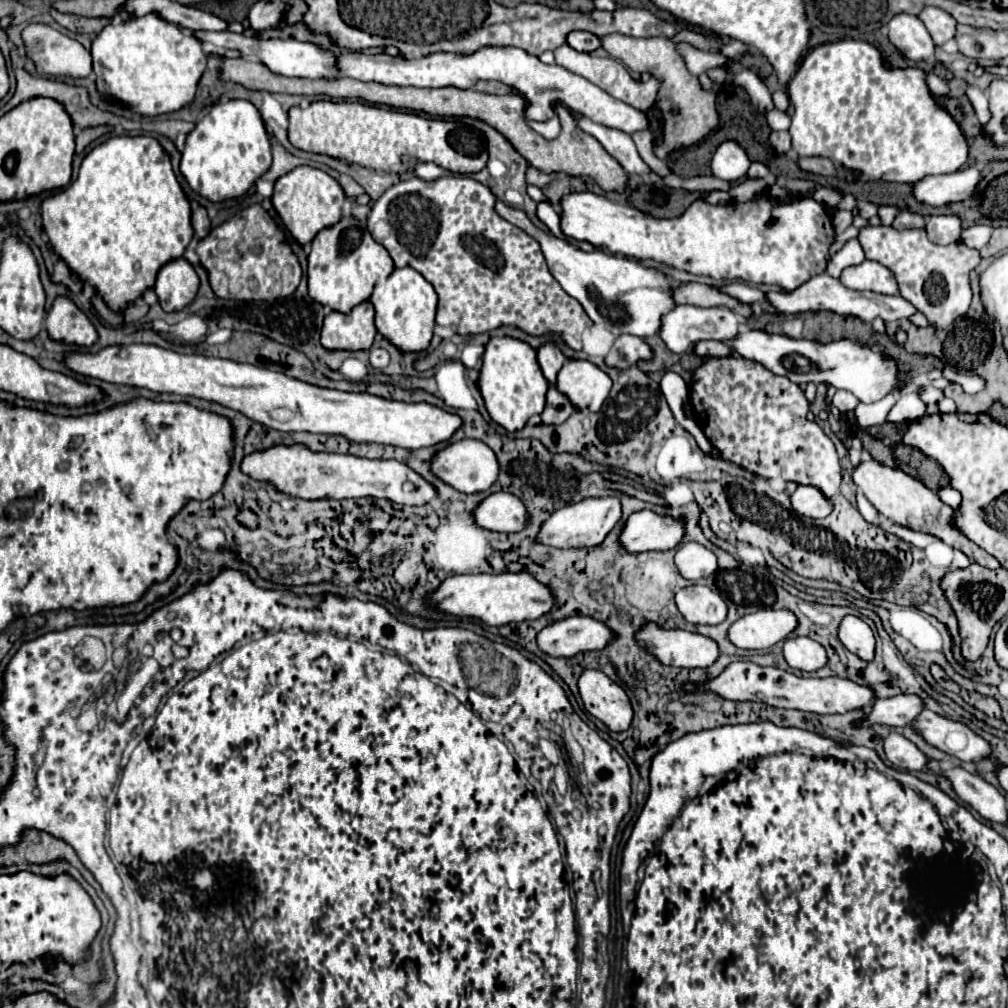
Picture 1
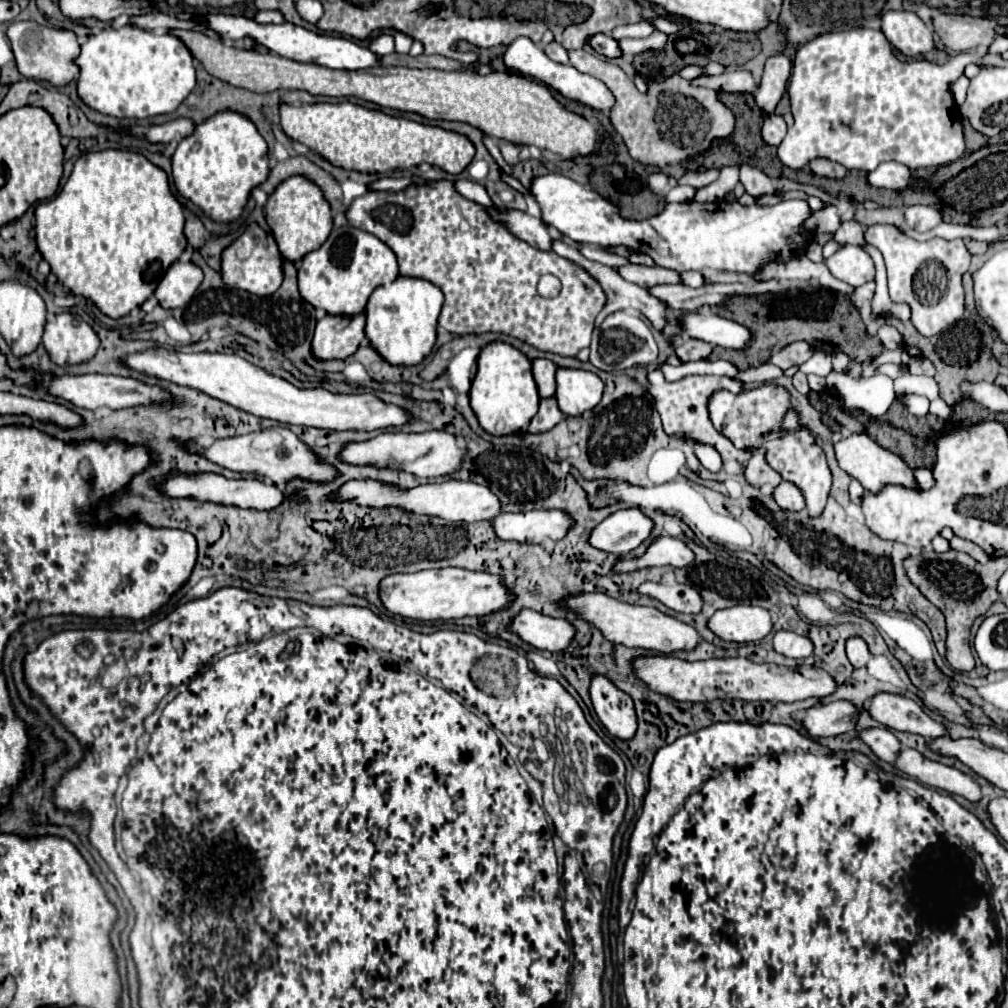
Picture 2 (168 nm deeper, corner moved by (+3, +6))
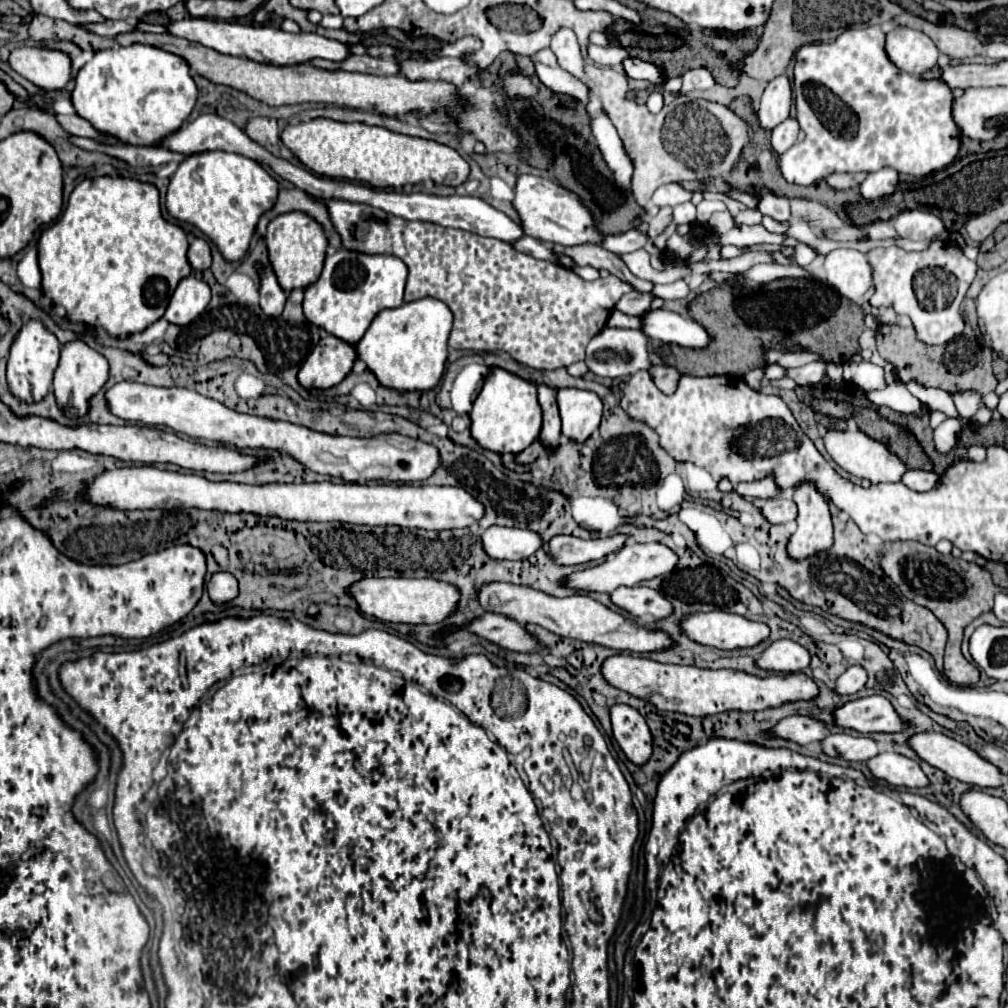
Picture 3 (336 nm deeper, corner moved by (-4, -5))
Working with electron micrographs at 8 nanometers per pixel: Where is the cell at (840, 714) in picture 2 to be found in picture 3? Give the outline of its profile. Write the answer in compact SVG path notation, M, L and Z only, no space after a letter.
M802 715L782 719L776 725L776 731L772 731L772 735L780 735L780 737L796 741L800 745L820 743L820 741L824 741L826 733L828 733L828 727L824 721L816 721L812 717L802 717Z

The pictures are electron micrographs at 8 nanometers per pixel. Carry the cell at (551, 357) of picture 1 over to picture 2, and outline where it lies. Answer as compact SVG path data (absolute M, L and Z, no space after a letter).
M543 358L533 360L533 378L541 398L555 396L555 372L557 366L551 360L543 360Z

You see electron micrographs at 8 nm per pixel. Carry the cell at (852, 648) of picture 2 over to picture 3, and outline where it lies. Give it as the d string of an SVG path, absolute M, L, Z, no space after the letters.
M852 665L846 669L844 675L840 675L840 679L836 679L836 691L840 691L840 695L850 695L850 693L858 693L860 689L864 689L868 681L868 673L862 665Z

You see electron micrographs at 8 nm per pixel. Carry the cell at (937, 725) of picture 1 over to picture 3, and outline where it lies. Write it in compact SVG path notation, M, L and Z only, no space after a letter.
M882 695L850 701L836 709L834 717L838 725L860 733L902 733L908 727L892 703Z

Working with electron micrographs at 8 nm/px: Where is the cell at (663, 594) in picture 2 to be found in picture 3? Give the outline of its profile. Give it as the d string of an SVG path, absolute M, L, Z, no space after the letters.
M636 585L636 587L618 587L612 593L612 601L632 613L634 617L642 617L642 615L652 615L656 619L668 617L674 613L672 603L656 589L644 587L644 585Z

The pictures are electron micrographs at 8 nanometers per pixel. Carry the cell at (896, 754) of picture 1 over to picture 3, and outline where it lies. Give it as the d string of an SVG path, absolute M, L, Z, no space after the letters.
M832 733L824 739L822 751L830 757L842 757L846 761L868 761L878 755L878 743L870 737L852 737L848 733Z

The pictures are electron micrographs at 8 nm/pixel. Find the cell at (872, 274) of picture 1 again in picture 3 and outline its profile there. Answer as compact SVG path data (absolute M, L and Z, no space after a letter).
M836 249L826 255L824 271L828 283L841 297L860 301L860 297L872 287L872 267L868 257L854 249Z

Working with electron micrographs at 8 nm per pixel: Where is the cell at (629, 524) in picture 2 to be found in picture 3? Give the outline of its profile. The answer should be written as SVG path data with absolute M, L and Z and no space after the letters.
M616 533L604 539L578 539L572 535L558 535L550 541L550 551L558 555L556 563L560 565L580 565L586 561L598 561L606 559L612 553L618 553L624 543L628 541L628 535Z

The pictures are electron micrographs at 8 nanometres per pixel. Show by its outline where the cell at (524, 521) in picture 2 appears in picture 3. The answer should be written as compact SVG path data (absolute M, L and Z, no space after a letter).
M502 525L488 527L482 543L492 559L526 559L542 549L542 537L536 531Z

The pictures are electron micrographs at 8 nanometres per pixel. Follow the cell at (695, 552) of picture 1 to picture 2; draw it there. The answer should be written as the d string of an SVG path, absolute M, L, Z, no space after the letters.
M659 536L653 538L647 550L637 558L619 558L613 564L613 572L625 574L635 572L651 566L675 566L675 568L687 568L693 564L693 552L687 548L687 544L679 538L671 536Z

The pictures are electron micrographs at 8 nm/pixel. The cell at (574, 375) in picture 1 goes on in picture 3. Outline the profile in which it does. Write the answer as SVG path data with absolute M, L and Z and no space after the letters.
M576 387L558 389L556 401L562 417L562 433L574 441L584 441L600 425L602 399L594 391Z

